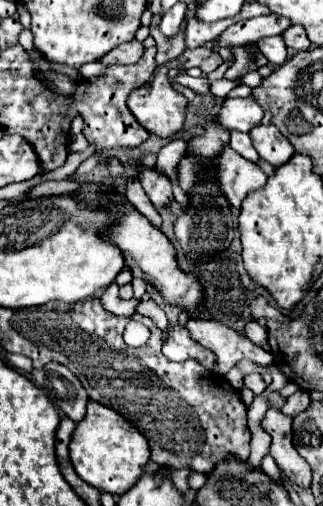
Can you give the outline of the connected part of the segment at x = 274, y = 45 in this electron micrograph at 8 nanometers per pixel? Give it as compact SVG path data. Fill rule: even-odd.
M266 37L264 41L258 41L258 49L272 65L282 65L288 59L288 51L282 37Z

